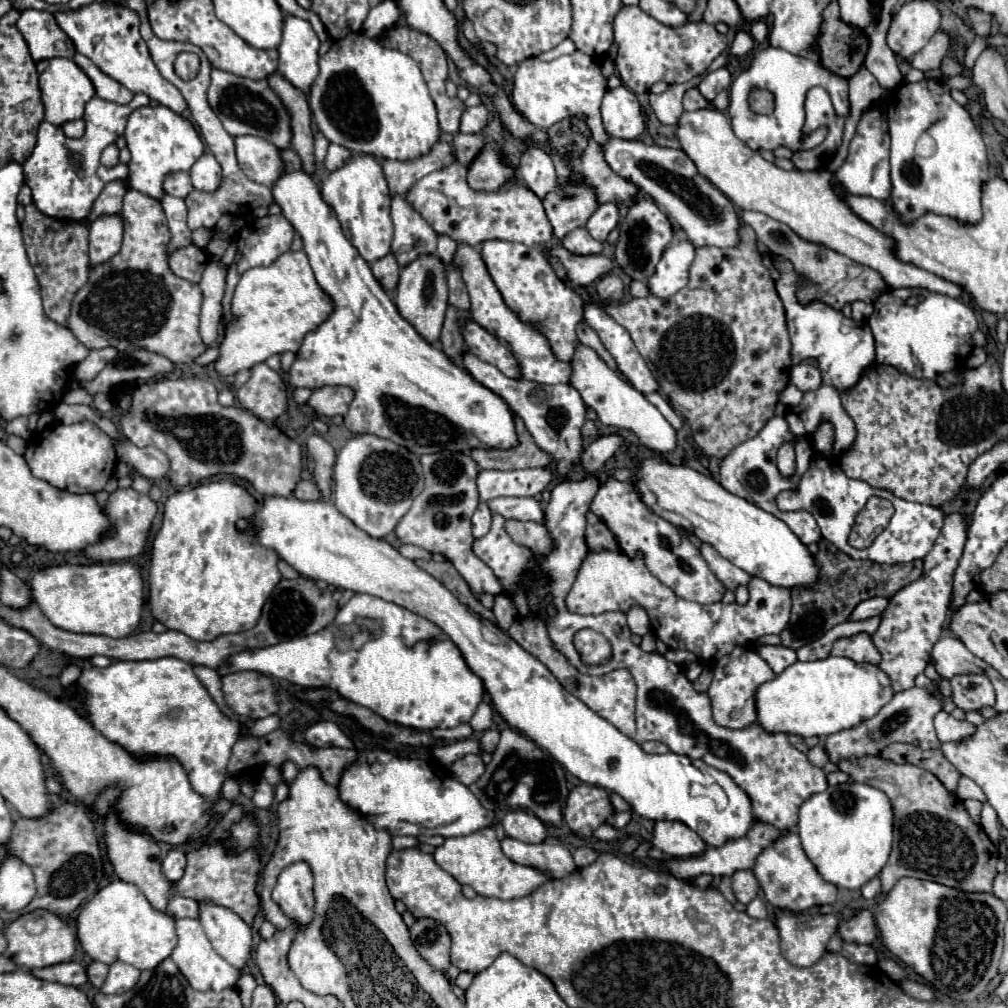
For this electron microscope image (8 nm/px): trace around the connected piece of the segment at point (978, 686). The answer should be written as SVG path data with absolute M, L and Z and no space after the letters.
M964 674L952 680L952 702L964 712L994 706L994 688L984 674Z

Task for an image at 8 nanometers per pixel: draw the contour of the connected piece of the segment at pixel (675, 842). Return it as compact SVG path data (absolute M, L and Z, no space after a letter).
M668 820L656 822L652 844L662 852L666 852L668 856L676 858L698 856L706 850L704 840L694 830L690 830L682 822L668 822Z

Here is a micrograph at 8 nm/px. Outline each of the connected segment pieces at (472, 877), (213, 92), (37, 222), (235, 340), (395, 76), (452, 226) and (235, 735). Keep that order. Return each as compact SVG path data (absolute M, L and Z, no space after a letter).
M484 828L484 830L478 830L478 832L474 832L470 836L462 836L462 838L444 840L442 836L420 836L418 840L438 846L434 852L436 864L442 870L446 870L448 874L452 874L460 884L470 884L480 896L492 896L492 898L500 898L500 900L522 898L548 880L548 876L544 876L540 870L520 866L520 864L514 864L512 860L508 860L504 856L500 842L492 828Z
M212 68L212 84L208 88L208 102L220 122L224 124L226 132L232 136L252 134L268 140L278 148L290 148L290 116L280 102L280 98L272 92L266 80L252 80L242 78L218 68Z
M34 204L26 206L26 218L22 222L22 236L28 260L36 272L44 312L50 320L66 326L72 300L80 288L86 286L90 274L88 262L88 226L74 220L56 220L38 212Z
M284 252L266 268L250 268L240 276L232 296L232 322L226 324L220 356L214 362L218 376L234 376L240 370L266 362L280 352L298 352L306 332L318 328L332 312L330 298L318 286L304 252Z
M350 34L342 40L336 40L320 58L318 66L320 74L310 86L310 110L318 130L330 142L348 148L352 154L366 152L386 160L416 160L418 156L426 156L426 152L430 152L430 148L440 140L434 100L430 98L418 64L410 56L398 50L382 48L376 40L364 38L362 34Z
M458 162L424 176L406 192L408 204L440 236L450 236L458 244L480 246L486 240L508 240L526 246L542 246L552 240L552 228L540 198L522 182L512 180L498 192L476 192L466 184L466 168Z
M158 658L142 662L118 660L108 668L92 666L82 670L82 676L78 678L78 688L84 714L98 732L102 732L108 740L120 744L132 754L168 754L178 758L188 772L192 788L206 800L216 800L226 778L226 764L232 746L240 738L240 726L218 710L188 662L178 658Z

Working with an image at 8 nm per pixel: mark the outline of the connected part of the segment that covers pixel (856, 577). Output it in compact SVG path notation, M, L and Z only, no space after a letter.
M828 540L818 542L816 562L820 566L820 582L812 590L792 588L792 616L788 626L780 632L780 646L798 650L804 644L820 638L826 630L842 624L850 618L852 610L868 598L884 596L892 598L898 590L918 580L922 574L922 560L914 560L908 564L878 564L870 560L854 560L842 550L838 550Z

